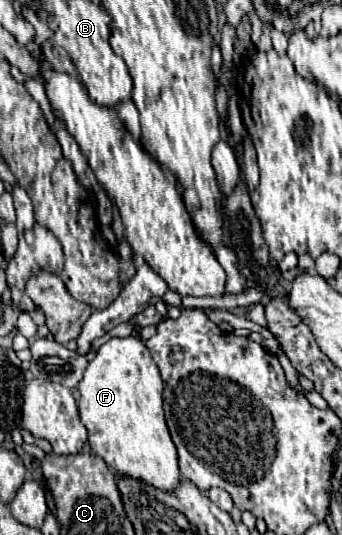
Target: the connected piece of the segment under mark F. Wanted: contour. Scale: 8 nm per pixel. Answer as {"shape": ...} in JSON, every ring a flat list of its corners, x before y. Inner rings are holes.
{"shape":[[138,335,110,337,96,351,94,359,88,363,84,377,78,385,78,391,80,391,80,399,78,399,80,421,88,429,88,441,96,455,100,455,112,469,116,469,116,473,142,479,148,485,154,485,162,491,172,491,180,483,176,447,170,439,170,433,164,421,162,379,160,379,156,363,150,357,148,347,142,343]]}

